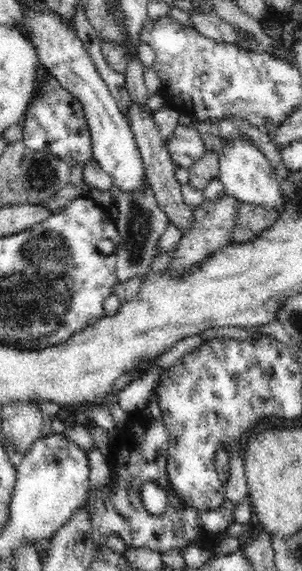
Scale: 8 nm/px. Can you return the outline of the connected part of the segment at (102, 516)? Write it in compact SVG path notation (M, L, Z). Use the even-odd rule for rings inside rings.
M157 388L152 389L145 407L138 414L130 414L125 429L115 437L115 448L107 456L110 469L110 483L95 495L95 511L92 520L92 539L95 548L104 546L109 535L120 536L127 547L150 549L157 553L180 551L189 545L200 543L209 535L217 535L234 523L234 506L225 503L222 510L199 512L189 506L189 519L179 519L181 500L173 494L167 478L168 431L163 423L163 412L157 402ZM153 481L168 493L169 506L164 517L154 517L145 510L141 500L141 487Z

